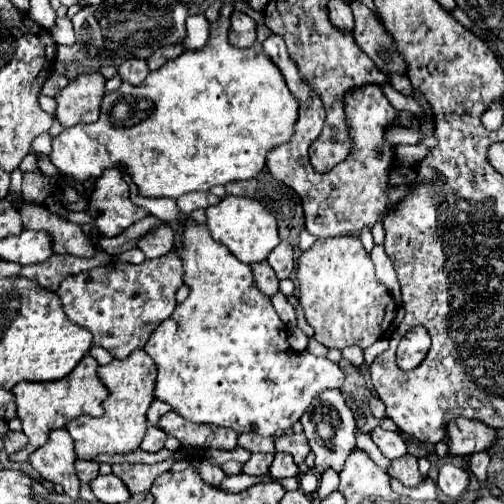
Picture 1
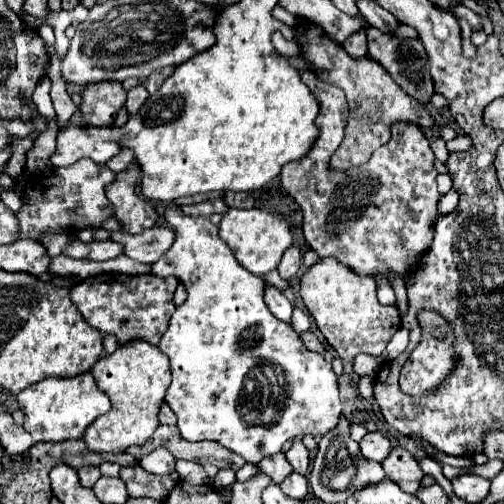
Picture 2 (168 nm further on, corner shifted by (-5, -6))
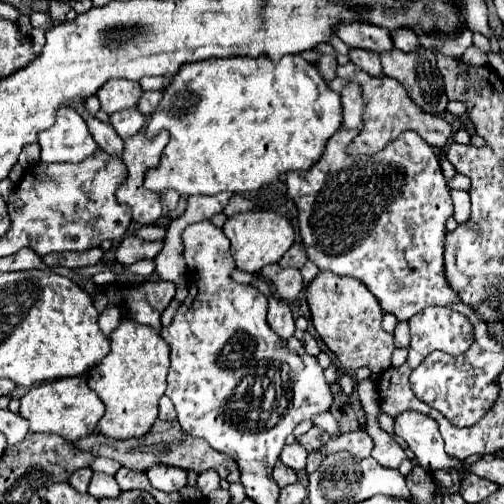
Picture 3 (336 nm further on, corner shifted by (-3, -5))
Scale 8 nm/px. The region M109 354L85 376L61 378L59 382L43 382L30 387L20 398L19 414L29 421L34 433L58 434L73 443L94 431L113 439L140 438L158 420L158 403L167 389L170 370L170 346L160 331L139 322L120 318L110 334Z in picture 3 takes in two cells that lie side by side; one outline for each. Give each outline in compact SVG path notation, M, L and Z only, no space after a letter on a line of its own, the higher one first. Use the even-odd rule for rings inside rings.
M124 316L110 334L110 348L107 357L85 375L89 388L105 405L105 413L96 429L98 433L121 441L140 438L158 420L158 403L167 389L170 346L161 337L160 331Z
M85 376L61 378L59 382L43 382L30 387L20 398L19 414L29 421L29 430L34 433L58 434L73 443L79 438L94 434L97 423L105 413L105 405L91 390Z

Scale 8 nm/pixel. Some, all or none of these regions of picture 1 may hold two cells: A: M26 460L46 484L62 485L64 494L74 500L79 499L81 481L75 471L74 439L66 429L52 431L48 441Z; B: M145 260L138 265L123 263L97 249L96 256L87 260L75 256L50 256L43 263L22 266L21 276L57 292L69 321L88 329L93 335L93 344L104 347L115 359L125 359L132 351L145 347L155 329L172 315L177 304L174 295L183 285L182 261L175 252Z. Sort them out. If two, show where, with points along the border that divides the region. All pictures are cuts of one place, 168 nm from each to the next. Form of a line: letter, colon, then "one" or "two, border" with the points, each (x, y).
A: one
B: two, border (114, 259), (68, 276), (59, 285), (57, 291)

